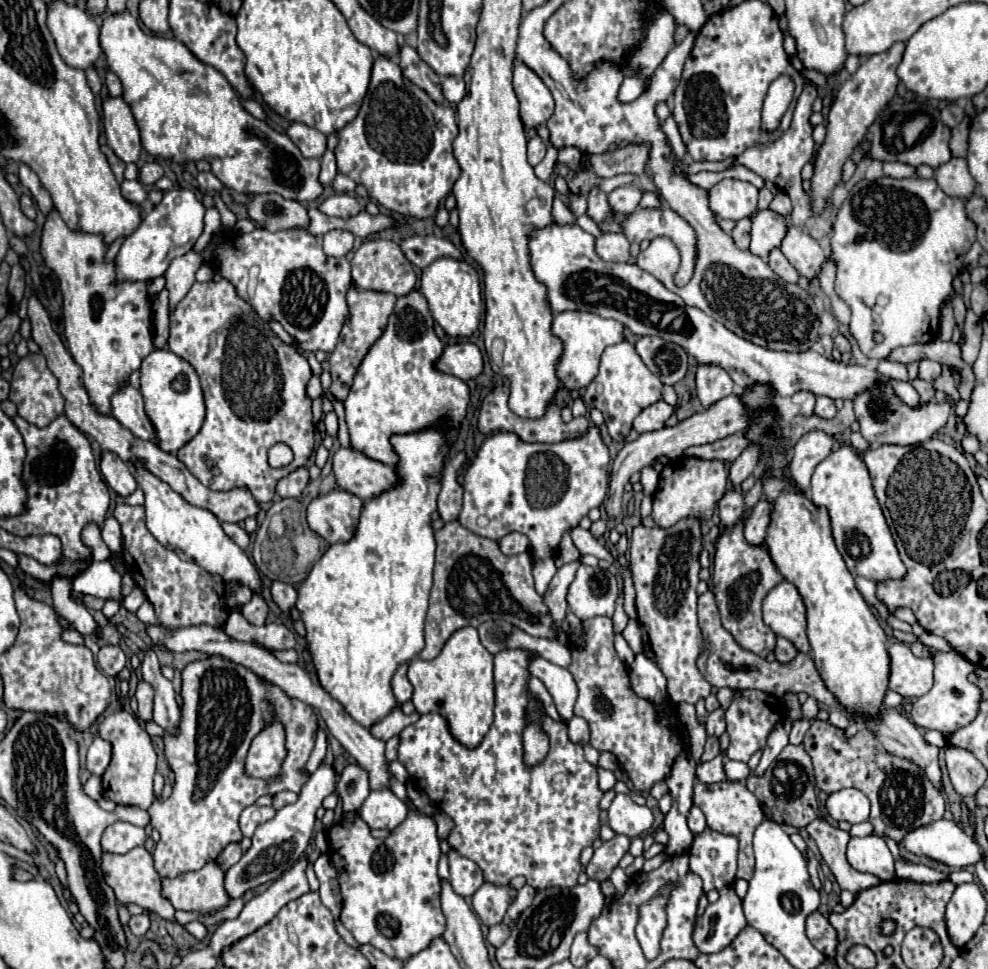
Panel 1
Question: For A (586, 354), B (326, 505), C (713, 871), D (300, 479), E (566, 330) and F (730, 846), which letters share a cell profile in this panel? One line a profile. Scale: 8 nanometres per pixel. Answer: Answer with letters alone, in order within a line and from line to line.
A E
B
C F
D

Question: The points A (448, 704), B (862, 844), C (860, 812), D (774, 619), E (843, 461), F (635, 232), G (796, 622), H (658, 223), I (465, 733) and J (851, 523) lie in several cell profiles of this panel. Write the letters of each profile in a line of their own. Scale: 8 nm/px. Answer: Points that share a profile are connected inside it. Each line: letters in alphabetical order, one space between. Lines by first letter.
A I
B
C
D G
E J
F H

